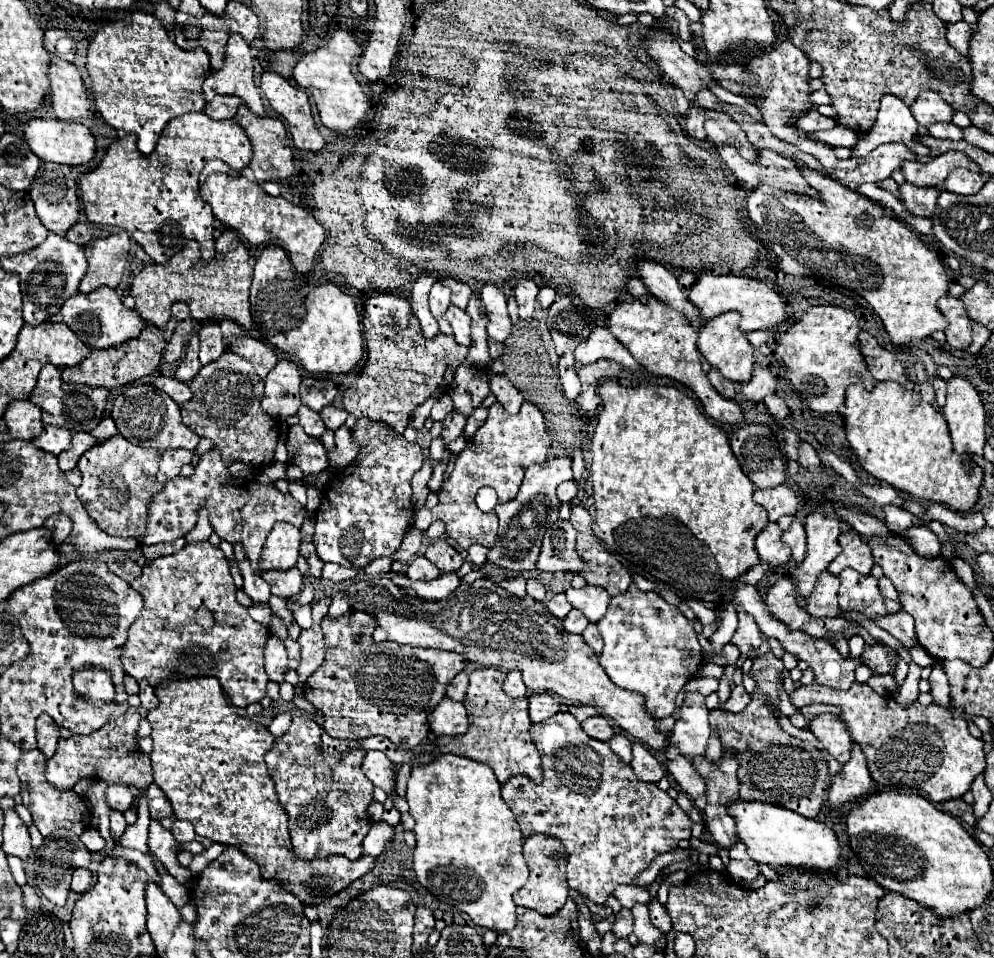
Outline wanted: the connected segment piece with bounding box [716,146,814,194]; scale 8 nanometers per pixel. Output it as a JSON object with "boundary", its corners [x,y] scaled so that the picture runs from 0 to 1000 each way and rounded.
{"boundary":[[[722,152],[720,159],[726,165],[726,169],[736,177],[736,182],[757,196],[763,192],[775,192],[793,200],[819,203],[819,198],[807,188],[809,184],[801,182],[803,175],[799,173],[799,169],[773,154],[763,157],[761,169],[748,167],[744,159],[736,152]]]}

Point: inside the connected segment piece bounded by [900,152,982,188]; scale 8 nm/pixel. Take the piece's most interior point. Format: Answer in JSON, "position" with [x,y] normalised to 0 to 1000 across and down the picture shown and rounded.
{"position":[939,181]}

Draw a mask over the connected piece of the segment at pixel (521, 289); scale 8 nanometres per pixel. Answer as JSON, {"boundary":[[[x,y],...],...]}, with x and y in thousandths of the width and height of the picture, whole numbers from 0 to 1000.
{"boundary":[[[523,290],[519,294],[517,301],[517,309],[521,313],[523,319],[523,332],[525,334],[533,334],[537,328],[537,317],[539,317],[539,307],[541,307],[541,299],[537,296],[537,292],[533,290]]]}

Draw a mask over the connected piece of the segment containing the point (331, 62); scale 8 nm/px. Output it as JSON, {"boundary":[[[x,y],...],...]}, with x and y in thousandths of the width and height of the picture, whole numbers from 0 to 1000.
{"boundary":[[[338,31],[332,35],[326,48],[306,56],[296,71],[296,84],[300,86],[300,90],[310,94],[310,98],[314,98],[322,127],[336,138],[354,136],[372,113],[370,100],[366,98],[362,86],[354,77],[354,67],[362,54],[364,50],[348,31]]]}

